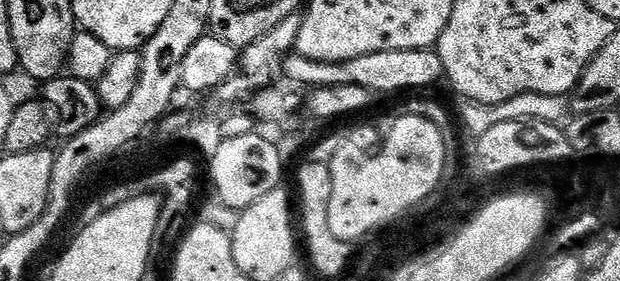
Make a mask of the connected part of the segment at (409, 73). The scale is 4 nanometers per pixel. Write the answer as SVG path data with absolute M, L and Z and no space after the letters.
M432 48L382 50L378 54L362 54L362 58L350 58L346 62L318 62L305 56L289 54L284 59L282 76L292 84L301 84L304 90L326 86L362 86L373 94L428 88L445 79L440 56Z

